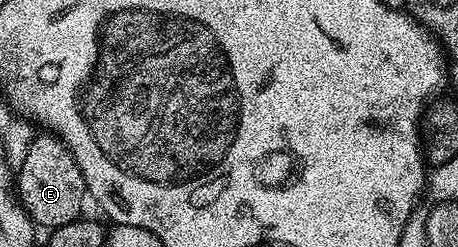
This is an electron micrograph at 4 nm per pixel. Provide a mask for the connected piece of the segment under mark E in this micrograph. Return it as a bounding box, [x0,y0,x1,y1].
[16,132,88,231]

